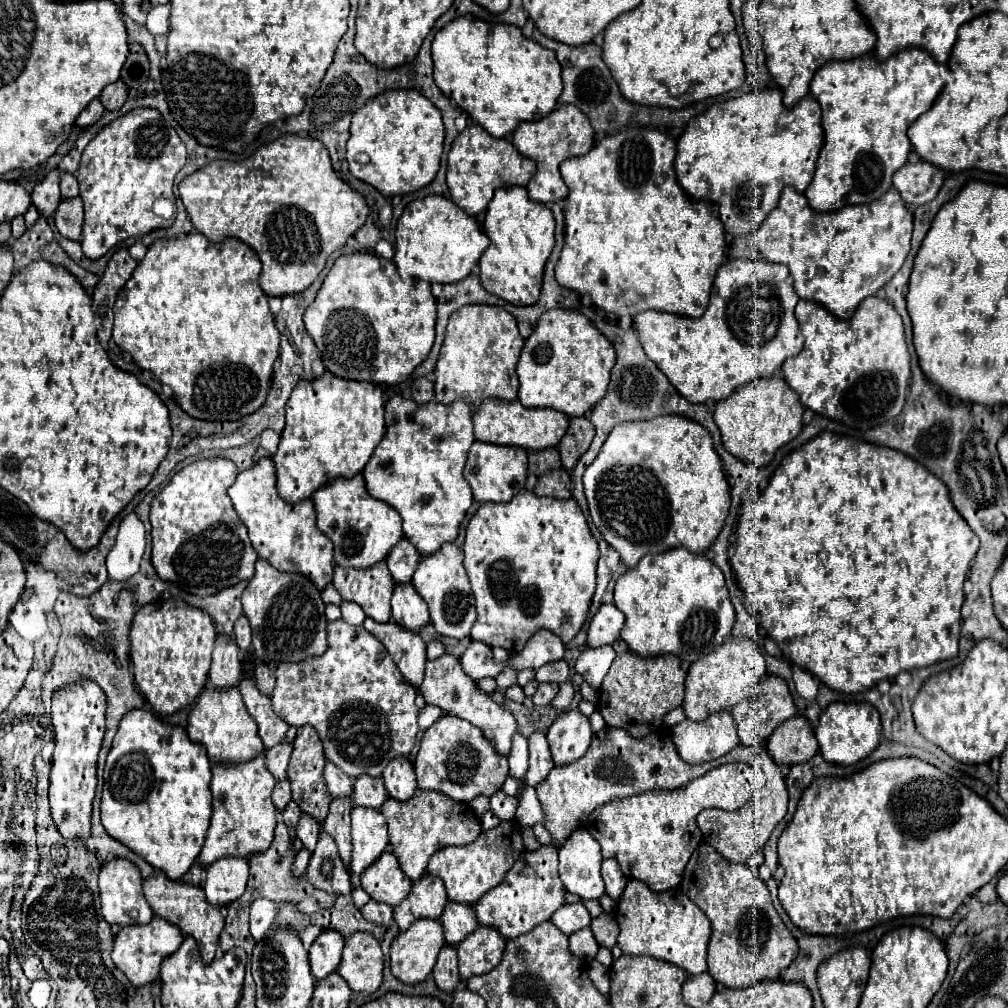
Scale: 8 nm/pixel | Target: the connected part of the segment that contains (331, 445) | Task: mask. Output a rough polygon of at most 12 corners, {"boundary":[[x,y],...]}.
{"boundary":[[324,372],[286,404],[280,498],[364,470],[386,434],[378,384]]}

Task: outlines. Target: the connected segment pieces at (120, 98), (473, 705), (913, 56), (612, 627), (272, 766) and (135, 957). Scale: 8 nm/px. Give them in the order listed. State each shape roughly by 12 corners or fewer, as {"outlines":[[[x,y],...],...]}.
{"outlines":[[[124,82],[108,84],[100,102],[106,110],[120,110],[128,90]],[[456,656],[426,662],[426,704],[478,726],[508,754],[516,720]],[[926,50],[820,66],[812,208],[876,200],[948,66]],[[602,604],[590,622],[586,644],[594,648],[618,638],[624,614]],[[294,744],[266,750],[266,766],[276,780],[286,778]],[[166,918],[120,928],[112,960],[132,984],[158,978],[184,934]]]}

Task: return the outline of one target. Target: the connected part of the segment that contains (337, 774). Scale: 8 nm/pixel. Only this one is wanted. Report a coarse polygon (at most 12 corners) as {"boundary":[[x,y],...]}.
{"boundary":[[332,762],[324,766],[326,788],[332,796],[350,796],[352,780]]}

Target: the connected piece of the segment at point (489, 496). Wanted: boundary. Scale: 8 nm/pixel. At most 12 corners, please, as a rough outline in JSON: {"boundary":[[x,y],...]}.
{"boundary":[[474,442],[464,478],[476,502],[508,502],[528,452]]}

